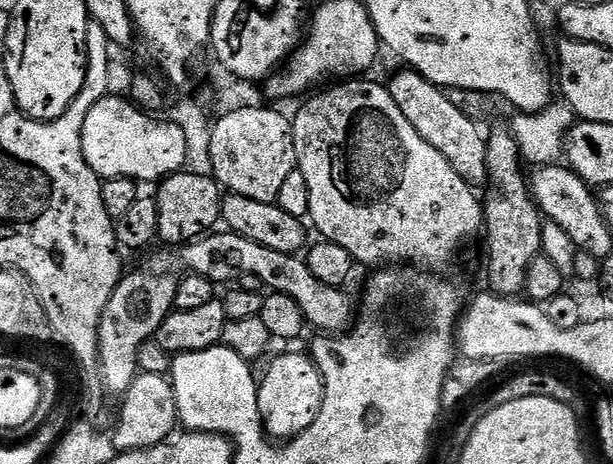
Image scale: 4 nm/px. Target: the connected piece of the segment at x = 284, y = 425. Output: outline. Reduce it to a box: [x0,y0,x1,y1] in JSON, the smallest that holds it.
[257,353,325,440]

